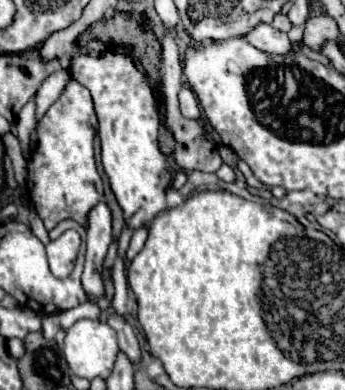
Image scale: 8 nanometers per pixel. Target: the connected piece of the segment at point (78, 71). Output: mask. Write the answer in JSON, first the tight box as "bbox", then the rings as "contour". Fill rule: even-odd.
{"bbox":[68,48,172,230],"contour":[[[112,48],[96,58],[90,54],[72,56],[68,72],[92,94],[102,142],[102,166],[124,210],[126,226],[136,230],[166,208],[166,190],[172,184],[172,170],[166,166],[168,156],[160,152],[158,144],[160,112],[154,90],[144,72],[136,68],[132,54]]]}

